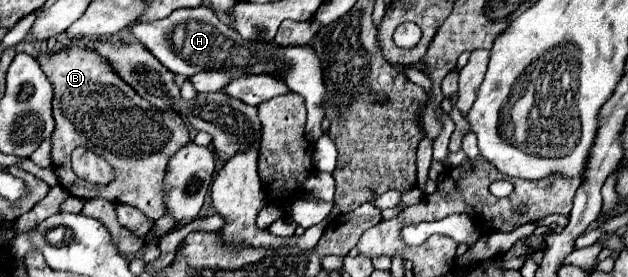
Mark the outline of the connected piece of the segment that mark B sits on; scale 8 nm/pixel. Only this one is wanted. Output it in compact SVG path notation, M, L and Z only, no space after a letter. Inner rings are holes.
M68 44L64 52L52 54L52 56L40 56L38 64L46 78L54 86L54 120L56 130L52 134L52 168L60 180L60 184L78 198L90 200L90 198L106 198L114 204L130 204L138 210L142 210L150 220L158 220L164 214L164 200L162 200L162 182L164 172L170 162L170 158L188 144L188 128L184 126L182 118L176 112L158 112L148 100L140 98L118 74L110 72L110 64L106 58L102 58L96 52L88 52L76 44ZM86 146L88 150L96 152L98 156L104 156L116 170L116 180L108 186L90 184L86 180L80 180L76 174L70 174L70 154L74 148Z

